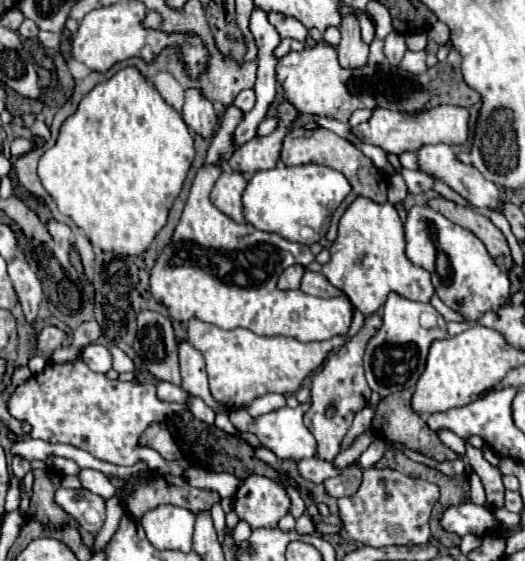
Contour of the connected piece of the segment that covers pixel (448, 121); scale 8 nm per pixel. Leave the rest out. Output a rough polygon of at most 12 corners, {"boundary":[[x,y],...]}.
{"boundary":[[441,105],[421,115],[375,109],[353,129],[401,155],[429,143],[463,145],[469,111]]}

